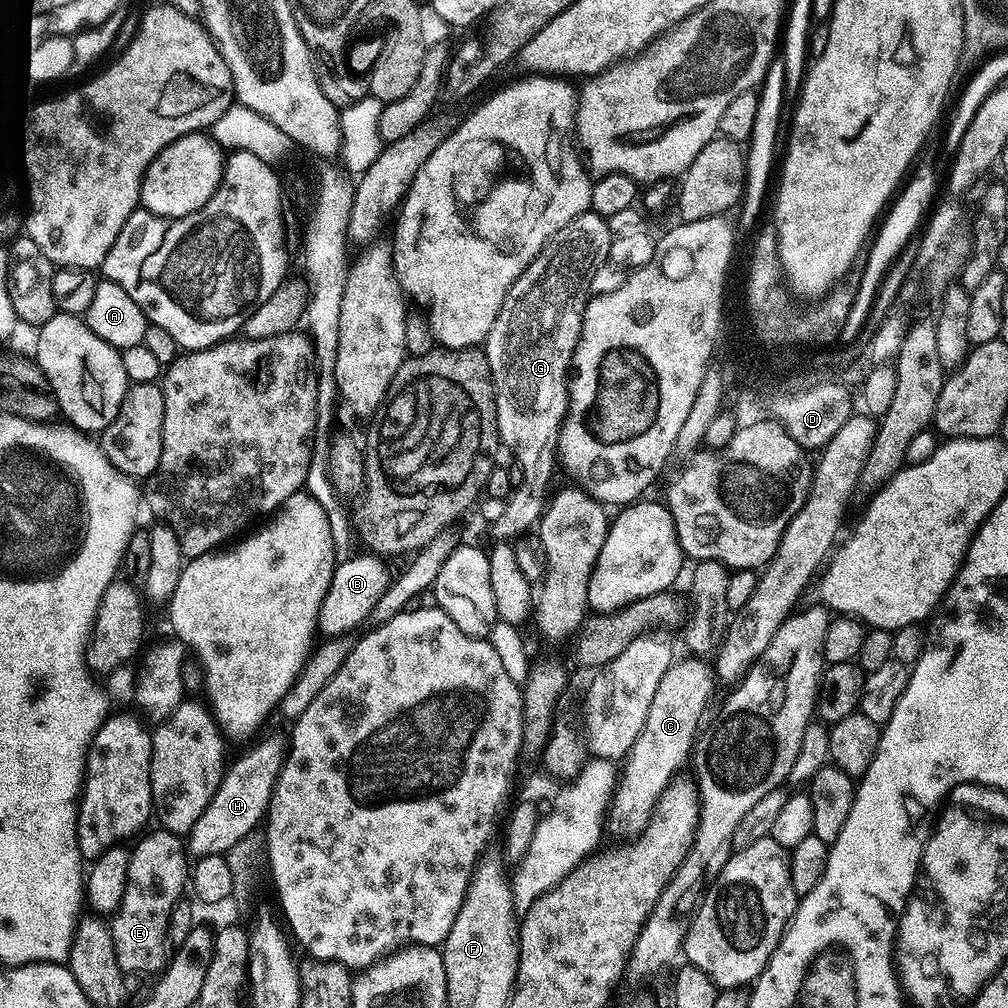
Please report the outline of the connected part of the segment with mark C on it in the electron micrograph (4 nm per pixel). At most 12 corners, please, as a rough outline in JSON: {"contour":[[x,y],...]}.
{"contour":[[677,659],[622,761],[607,835],[631,842],[689,763],[714,672]]}

